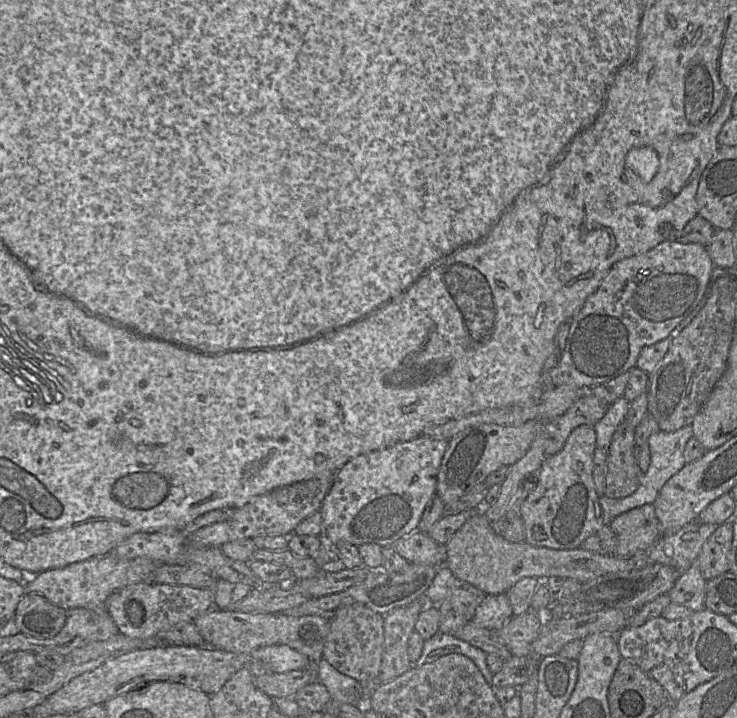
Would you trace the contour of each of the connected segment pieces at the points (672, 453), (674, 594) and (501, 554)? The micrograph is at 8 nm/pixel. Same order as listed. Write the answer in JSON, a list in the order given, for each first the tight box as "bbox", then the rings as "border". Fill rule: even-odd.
[{"bbox":[599,425,693,523],"border":[[[691,425],[672,431],[658,431],[649,436],[647,443],[650,449],[650,465],[644,475],[641,477],[638,488],[632,494],[624,498],[609,498],[607,496],[599,496],[599,503],[602,508],[604,523],[609,523],[614,517],[640,507],[645,504],[653,504],[658,493],[665,482],[676,474],[685,464],[684,449],[687,441],[693,437],[693,429]]]},{"bbox":[669,559,705,611],"border":[[[697,559],[676,580],[669,591],[670,601],[689,608],[691,611],[700,611],[705,608],[705,584]]]},{"bbox":[445,509,647,595],"border":[[[483,509],[471,516],[445,544],[445,565],[453,575],[486,595],[506,593],[524,577],[545,580],[558,576],[562,579],[573,578],[583,583],[608,573],[641,568],[647,563],[646,552],[638,552],[630,557],[618,557],[614,554],[595,553],[582,547],[551,549],[534,546],[526,541],[513,543],[495,533]]]}]

